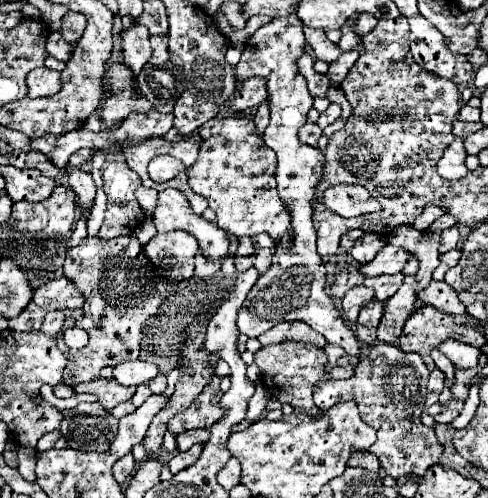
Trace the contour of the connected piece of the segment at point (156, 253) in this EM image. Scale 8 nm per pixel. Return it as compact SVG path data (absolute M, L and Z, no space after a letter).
M166 232L156 234L148 244L144 244L146 256L158 268L158 272L170 280L192 278L194 256L198 252L198 242L188 232Z

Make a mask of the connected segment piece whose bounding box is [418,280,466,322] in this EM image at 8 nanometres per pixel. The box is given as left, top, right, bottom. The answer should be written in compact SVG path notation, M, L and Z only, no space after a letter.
M432 280L428 288L418 292L418 298L424 304L432 304L438 310L444 310L444 312L452 314L456 318L456 322L466 322L466 310L462 306L462 302L458 300L456 292L444 280L442 282Z

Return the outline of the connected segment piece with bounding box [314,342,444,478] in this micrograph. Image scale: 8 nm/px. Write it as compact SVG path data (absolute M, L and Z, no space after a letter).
M380 342L360 358L352 378L318 382L314 386L314 404L326 412L338 402L354 400L358 404L360 418L378 434L376 442L370 446L370 452L378 456L382 470L392 478L400 478L402 474L416 474L422 478L428 468L438 464L444 450L434 428L428 428L420 422L428 394L428 374L430 370L422 362L420 354L402 352L392 344Z

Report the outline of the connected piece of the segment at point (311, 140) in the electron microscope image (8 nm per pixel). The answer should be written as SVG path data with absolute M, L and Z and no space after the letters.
M306 124L306 126L300 128L300 140L304 144L310 144L310 146L316 146L320 134L322 134L322 130L316 124Z

